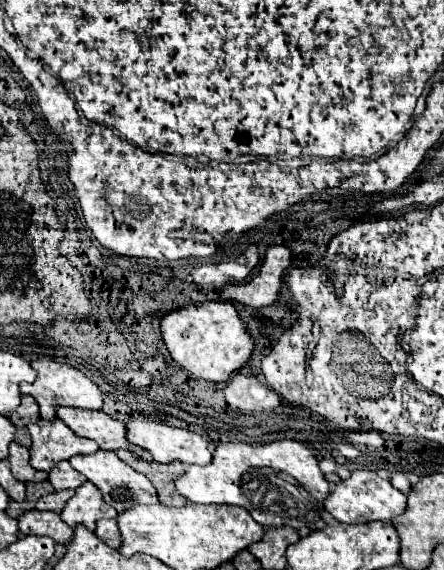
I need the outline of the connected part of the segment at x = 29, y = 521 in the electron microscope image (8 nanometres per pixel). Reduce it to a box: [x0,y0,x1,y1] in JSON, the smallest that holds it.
[18,510,72,544]

